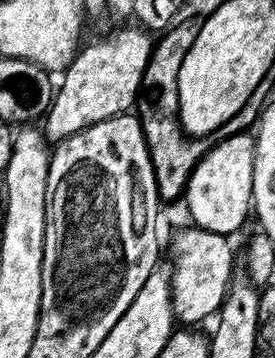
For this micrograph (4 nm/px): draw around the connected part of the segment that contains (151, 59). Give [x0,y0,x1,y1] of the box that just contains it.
[134,21,210,203]

